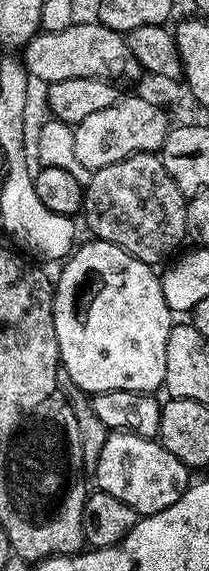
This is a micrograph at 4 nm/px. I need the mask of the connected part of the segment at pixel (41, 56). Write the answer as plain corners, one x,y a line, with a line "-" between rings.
75,22
62,30
40,30
22,49
24,68
33,81
44,80
45,85
66,82
66,78
99,78
121,82
142,76
140,63
130,54
127,39
99,22

